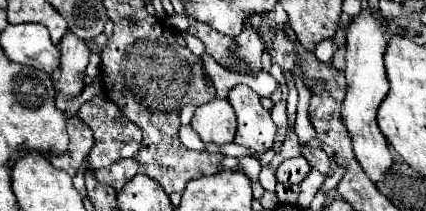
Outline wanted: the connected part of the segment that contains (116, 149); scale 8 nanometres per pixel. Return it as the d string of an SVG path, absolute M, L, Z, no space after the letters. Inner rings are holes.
M105 94L93 96L89 102L85 102L79 110L79 118L89 124L95 136L95 146L89 154L89 166L91 168L105 168L115 160L121 158L133 158L139 152L141 146L141 130L133 122L129 122L125 116L115 116L111 118L111 108L117 108Z

